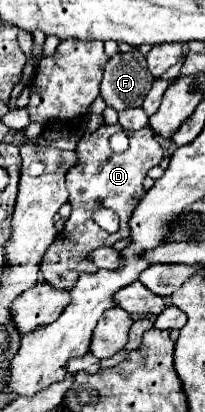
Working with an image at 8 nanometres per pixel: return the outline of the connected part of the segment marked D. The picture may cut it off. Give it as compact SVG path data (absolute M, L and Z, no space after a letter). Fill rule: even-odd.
M103 124L95 132L83 134L81 140L77 142L77 148L75 148L77 164L71 166L67 172L69 204L73 206L73 212L71 212L69 220L65 222L63 232L47 248L47 252L39 264L45 280L53 286L69 290L77 282L79 272L95 272L97 270L97 266L75 266L75 260L85 260L87 252L101 248L101 246L113 246L121 238L129 238L127 220L129 220L135 204L139 202L139 196L145 192L141 182L147 176L147 170L161 162L163 148L155 140L153 130L147 126L147 128L135 130L135 132L129 130L127 132L129 148L121 154L115 154L109 146L109 138L121 130L123 130L121 124L113 124L113 126ZM99 208L109 208L109 210L117 212L117 216L121 218L119 232L109 234L95 224L93 212Z

